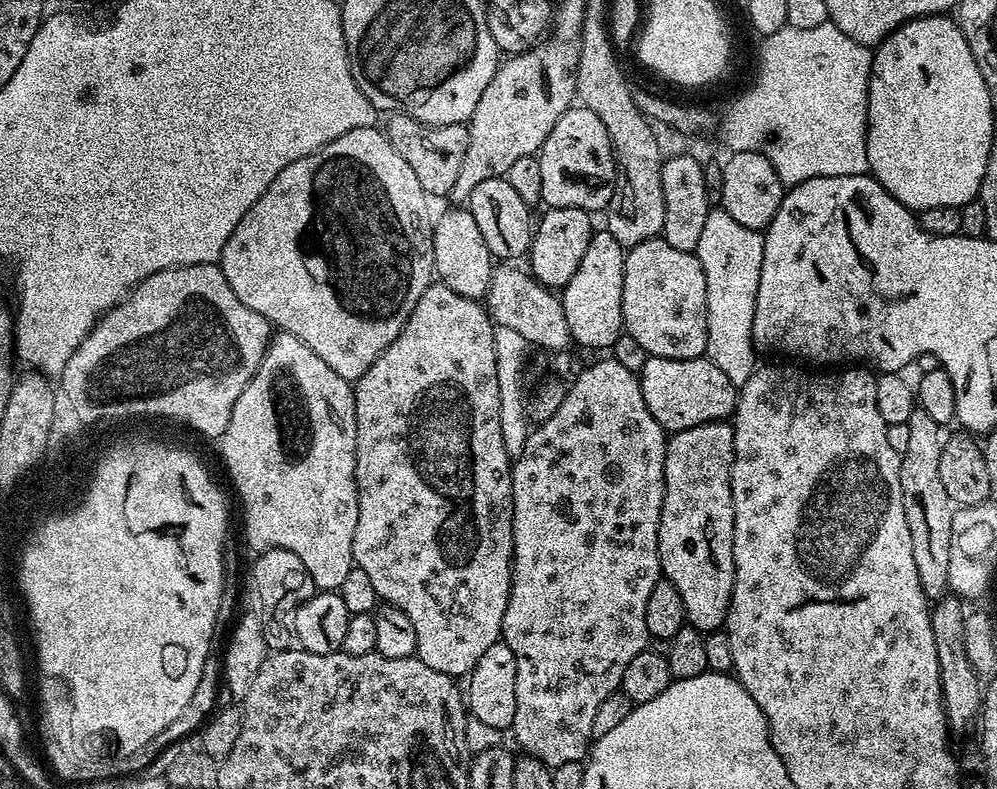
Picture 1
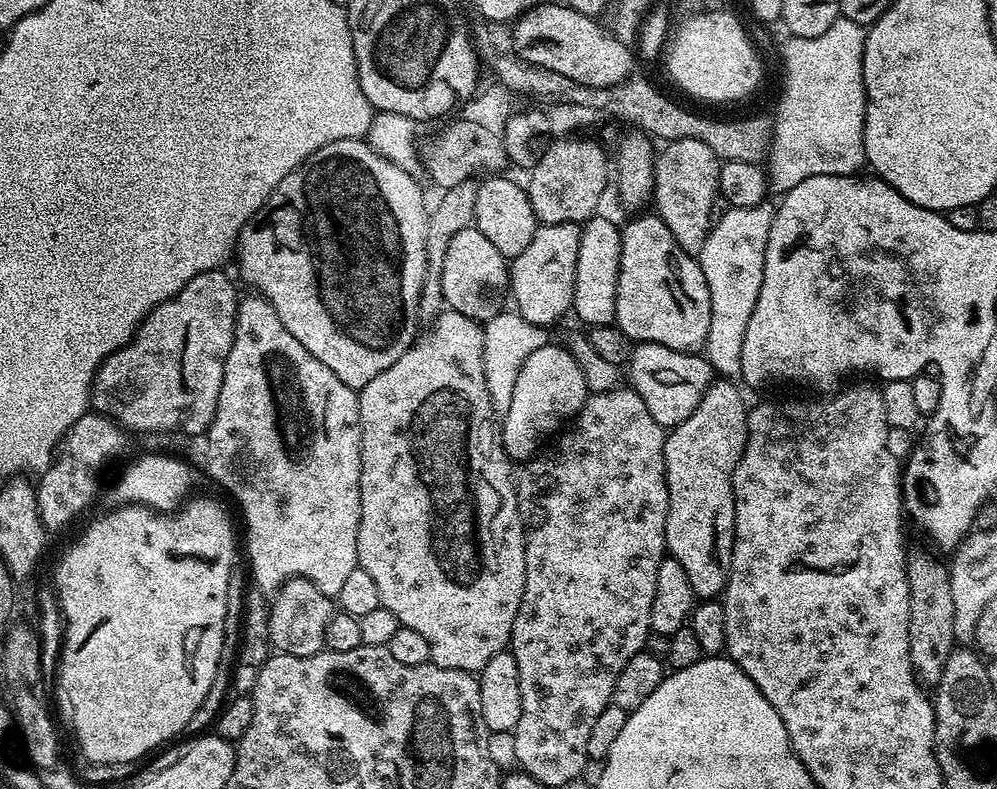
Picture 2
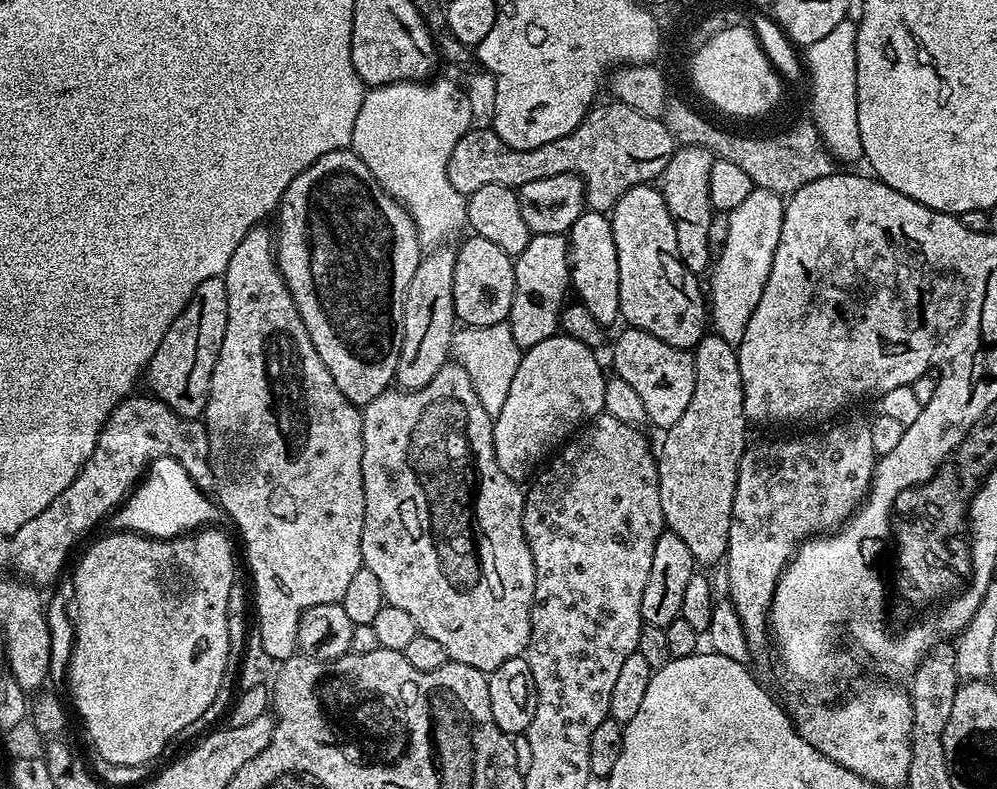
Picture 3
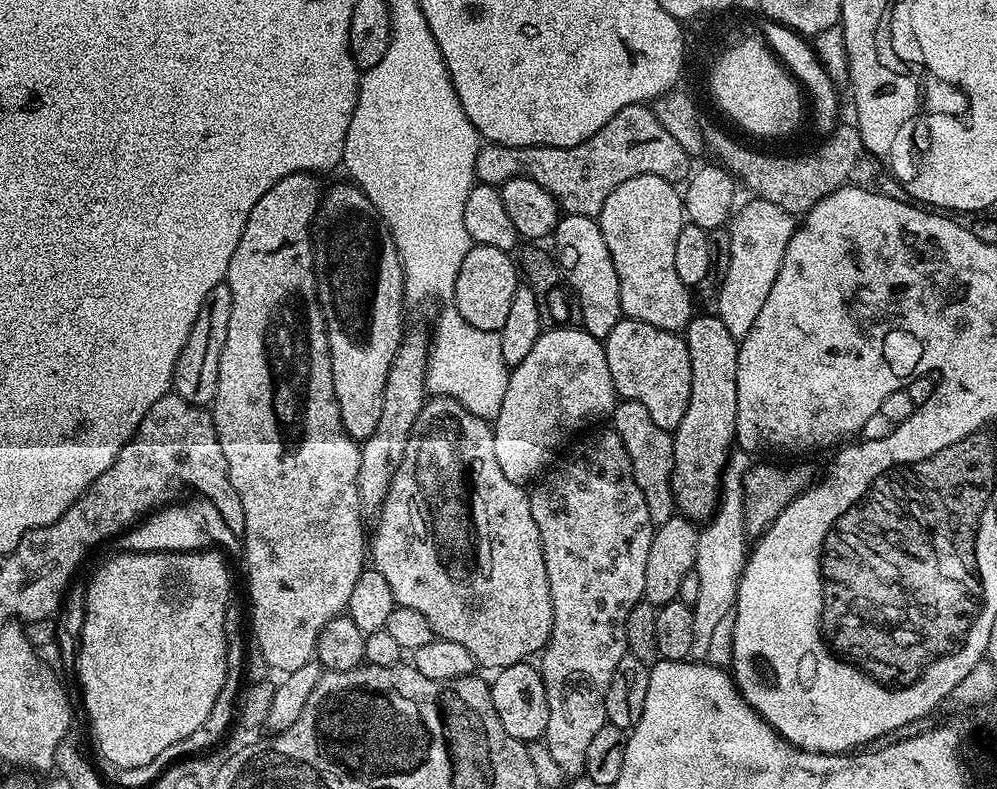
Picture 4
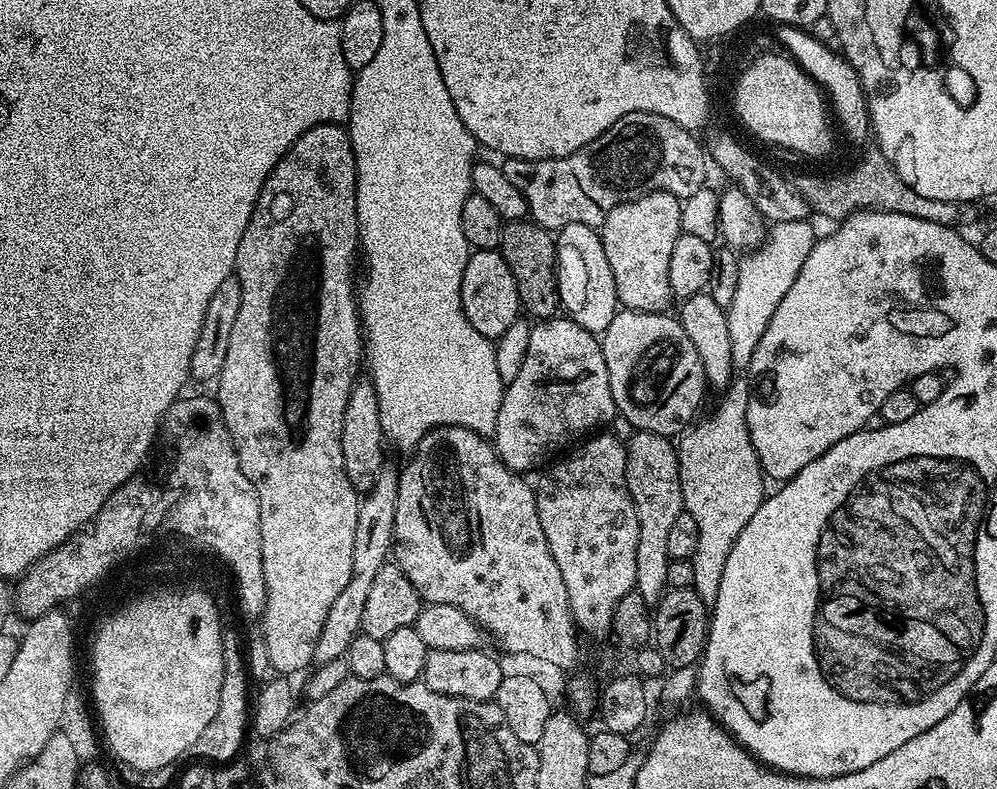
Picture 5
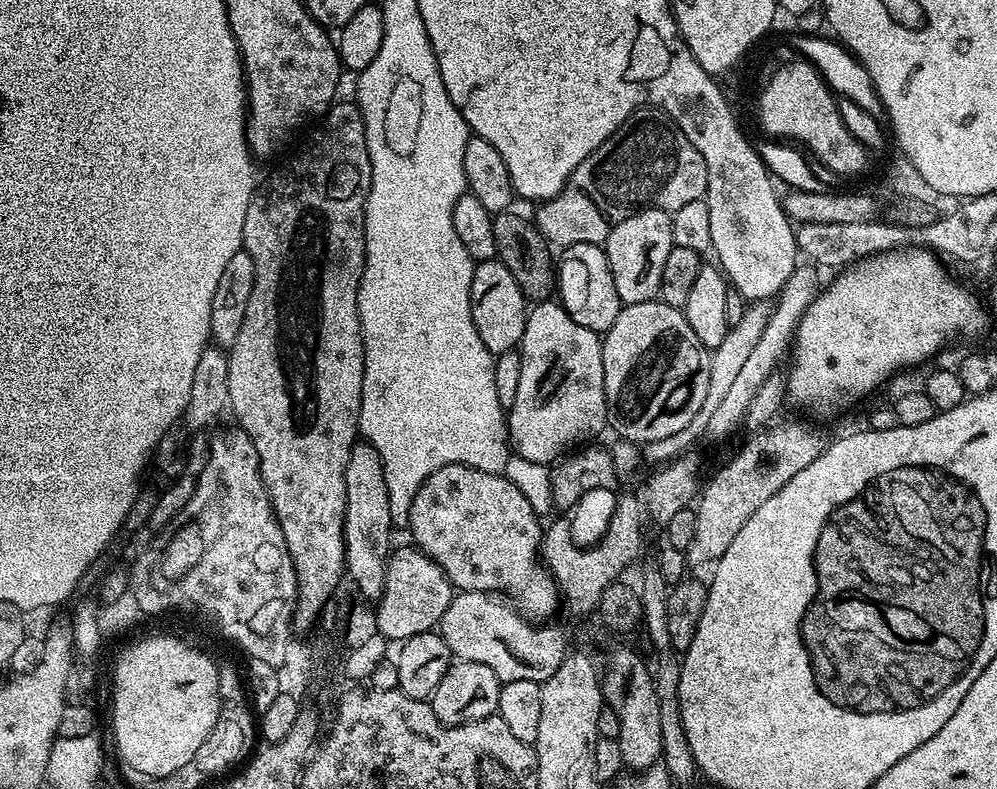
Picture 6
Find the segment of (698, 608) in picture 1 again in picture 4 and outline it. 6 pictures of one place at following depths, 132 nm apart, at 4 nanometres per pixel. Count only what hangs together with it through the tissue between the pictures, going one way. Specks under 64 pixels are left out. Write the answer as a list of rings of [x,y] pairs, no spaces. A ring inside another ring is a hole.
[[[715,314],[693,315],[686,329],[686,343],[690,354],[690,402],[672,438],[672,493],[679,515],[693,522],[704,522],[720,506],[724,468],[734,451],[740,350],[738,342],[722,323],[722,318]]]

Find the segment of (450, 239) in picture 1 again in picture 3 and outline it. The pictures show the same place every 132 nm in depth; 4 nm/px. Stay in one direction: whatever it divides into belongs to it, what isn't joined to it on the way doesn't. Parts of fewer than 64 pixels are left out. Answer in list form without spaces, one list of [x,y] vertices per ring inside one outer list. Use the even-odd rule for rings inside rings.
[[[475,234],[456,248],[454,262],[454,310],[457,321],[469,328],[503,324],[510,314],[516,293],[516,265],[494,242]]]

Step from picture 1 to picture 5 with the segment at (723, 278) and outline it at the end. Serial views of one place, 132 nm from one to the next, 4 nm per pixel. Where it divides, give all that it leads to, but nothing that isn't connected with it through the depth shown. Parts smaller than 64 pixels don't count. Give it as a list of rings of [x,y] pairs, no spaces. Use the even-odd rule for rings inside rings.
[[[808,220],[772,224],[767,229],[763,244],[740,260],[738,286],[735,288],[734,300],[726,309],[733,369],[747,369],[750,358],[754,358],[758,342],[762,342],[762,334],[766,334],[766,326],[770,326],[770,318],[774,318],[774,310],[778,310],[778,302],[786,298],[786,290],[794,286],[794,278],[798,278],[802,262],[806,262],[810,250],[816,245],[818,232],[810,225]]]

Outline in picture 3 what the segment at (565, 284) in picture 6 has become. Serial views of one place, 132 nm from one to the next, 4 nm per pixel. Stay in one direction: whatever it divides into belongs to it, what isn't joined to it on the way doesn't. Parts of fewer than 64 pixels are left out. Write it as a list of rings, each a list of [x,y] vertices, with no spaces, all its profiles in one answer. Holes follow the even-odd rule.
[[[586,210],[574,222],[574,226],[567,233],[566,239],[570,249],[570,288],[574,293],[575,299],[598,318],[605,326],[612,326],[615,320],[621,319],[620,315],[620,287],[618,286],[618,250],[614,246],[614,230],[612,221],[605,213]]]

